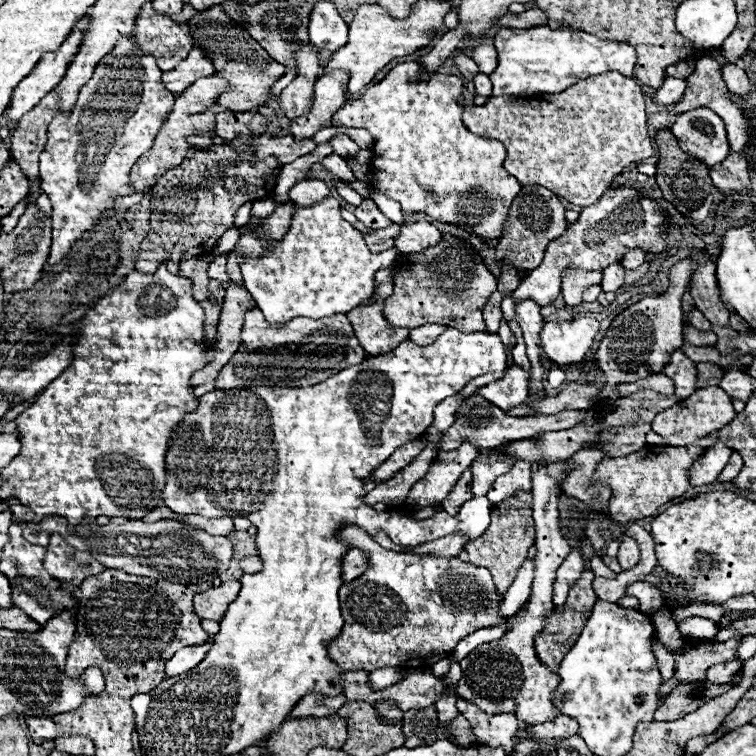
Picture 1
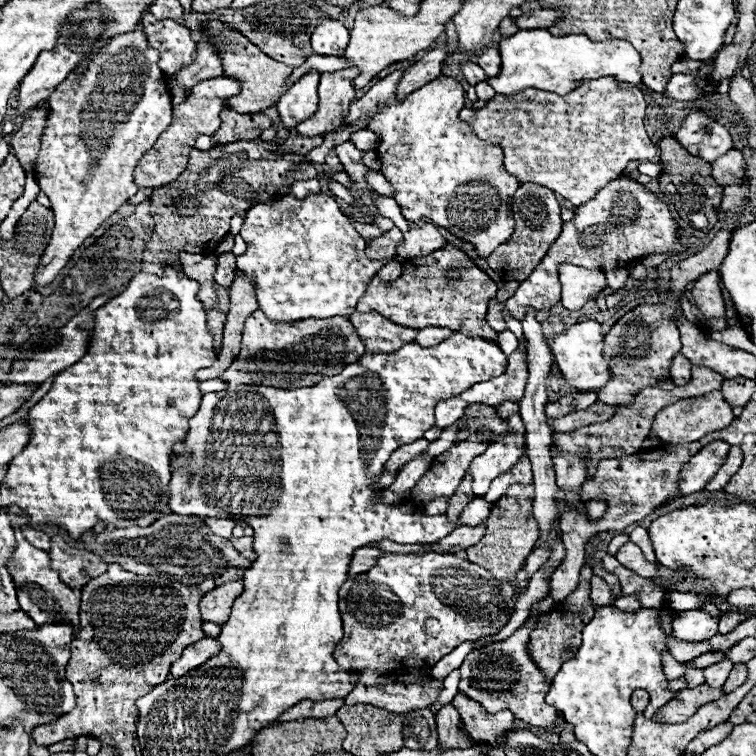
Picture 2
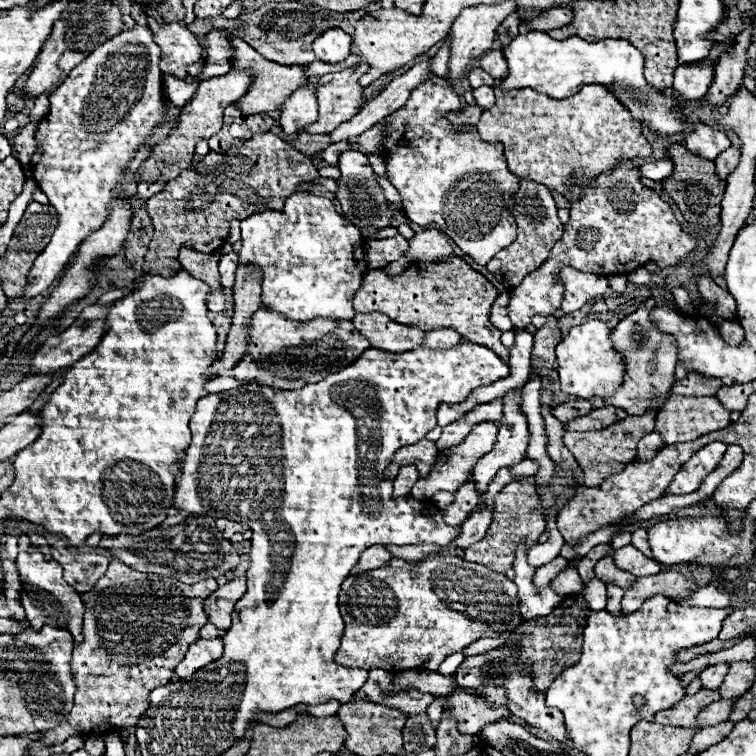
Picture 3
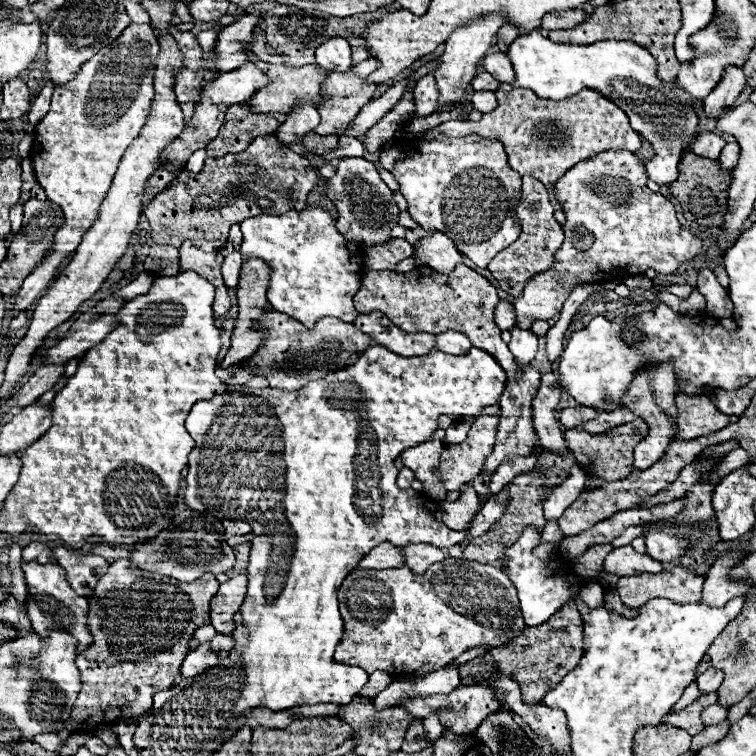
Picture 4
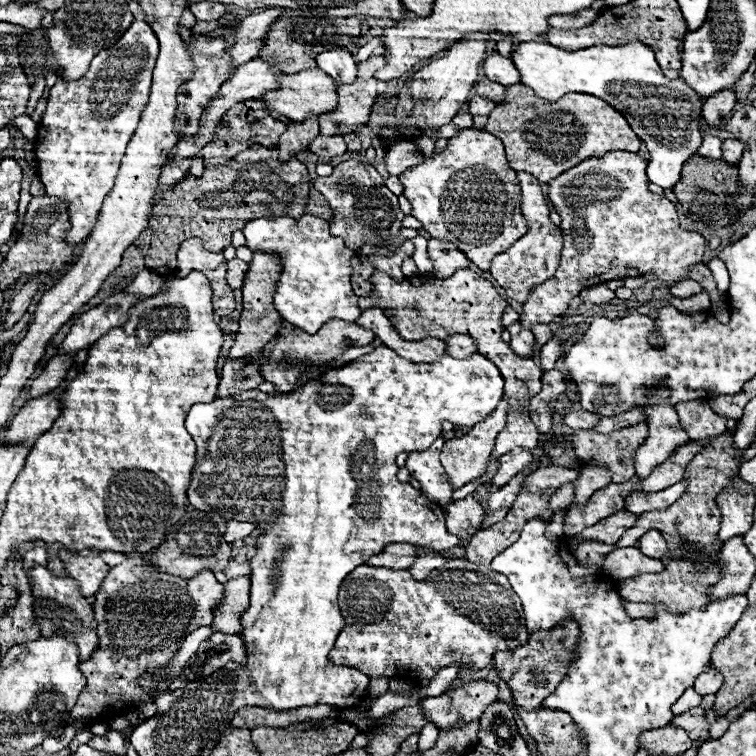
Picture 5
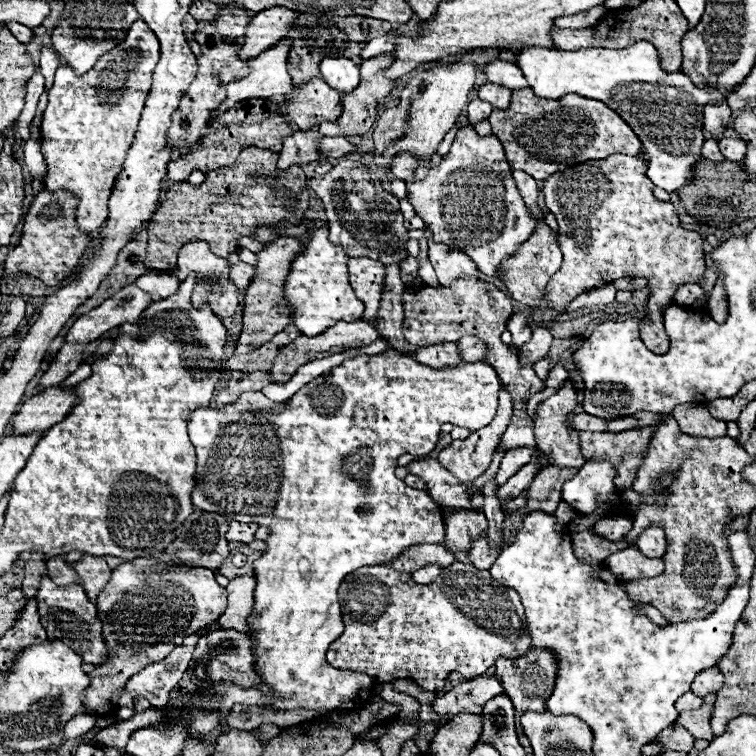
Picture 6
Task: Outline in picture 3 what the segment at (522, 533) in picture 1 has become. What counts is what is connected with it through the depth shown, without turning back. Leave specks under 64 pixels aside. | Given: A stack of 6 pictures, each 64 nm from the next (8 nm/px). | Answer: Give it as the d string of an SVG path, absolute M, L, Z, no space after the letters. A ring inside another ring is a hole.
M514 480L508 486L504 486L504 490L494 498L494 520L486 532L486 536L478 542L472 544L470 548L466 548L464 552L464 560L476 562L476 564L484 564L500 574L508 574L508 570L512 568L514 562L514 548L518 544L522 544L526 540L526 546L532 548L538 540L538 536L546 530L546 522L544 516L540 512L540 504L538 500L524 500L524 484L530 484L526 480Z

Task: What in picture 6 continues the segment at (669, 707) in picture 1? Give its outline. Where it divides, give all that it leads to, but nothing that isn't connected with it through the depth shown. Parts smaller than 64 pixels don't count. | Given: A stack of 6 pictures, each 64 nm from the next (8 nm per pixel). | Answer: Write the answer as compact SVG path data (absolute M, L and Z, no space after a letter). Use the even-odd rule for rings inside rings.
M708 694L704 698L702 708L688 710L688 712L680 712L676 724L680 724L682 728L686 728L696 740L698 738L712 740L714 734L710 730L710 718L712 718L712 710L714 710L714 700L716 700L716 694Z

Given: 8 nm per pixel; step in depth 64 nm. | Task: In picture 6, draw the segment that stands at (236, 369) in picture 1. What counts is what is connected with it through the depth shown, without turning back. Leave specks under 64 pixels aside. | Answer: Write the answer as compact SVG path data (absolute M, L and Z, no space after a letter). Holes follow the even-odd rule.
M364 320L340 322L340 324L332 326L332 328L328 328L324 334L318 334L318 336L314 336L314 338L308 338L308 336L302 334L302 336L298 336L292 344L288 344L286 348L280 350L282 354L280 354L280 360L278 360L278 362L280 362L280 368L282 368L282 370L272 372L272 380L274 380L276 384L284 384L284 382L288 382L288 380L292 378L294 370L296 370L298 366L306 364L306 362L320 360L320 358L326 358L326 356L332 356L332 354L340 354L340 352L346 352L346 350L352 350L352 348L364 348L364 346L376 342L378 338L380 338L378 330L376 330L372 324L364 322Z

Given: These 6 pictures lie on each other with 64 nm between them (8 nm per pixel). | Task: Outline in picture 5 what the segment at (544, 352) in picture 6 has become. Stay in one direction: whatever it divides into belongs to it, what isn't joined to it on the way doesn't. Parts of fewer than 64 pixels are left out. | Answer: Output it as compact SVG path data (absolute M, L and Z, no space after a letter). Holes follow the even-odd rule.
M536 324L536 326L532 326L532 334L534 334L534 340L536 340L534 348L538 352L552 338L552 328L548 324Z

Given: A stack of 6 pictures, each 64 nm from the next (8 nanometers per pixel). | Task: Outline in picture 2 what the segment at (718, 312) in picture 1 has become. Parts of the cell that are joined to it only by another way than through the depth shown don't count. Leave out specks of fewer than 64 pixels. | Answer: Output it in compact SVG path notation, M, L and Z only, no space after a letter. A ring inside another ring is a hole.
M708 272L696 280L694 290L692 290L692 298L706 318L712 318L712 316L724 318L724 298L718 288L718 274L716 272Z

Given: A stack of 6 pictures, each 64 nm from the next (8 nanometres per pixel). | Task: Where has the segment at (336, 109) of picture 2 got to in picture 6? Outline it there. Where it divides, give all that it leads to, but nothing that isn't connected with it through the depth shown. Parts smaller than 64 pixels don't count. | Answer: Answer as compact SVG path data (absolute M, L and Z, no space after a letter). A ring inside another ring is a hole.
M392 54L376 56L376 58L370 58L370 60L362 62L362 66L360 66L362 78L360 78L358 88L352 94L344 94L342 96L344 110L342 110L342 114L340 114L340 118L336 122L320 124L322 136L362 136L362 134L366 134L372 128L372 124L376 120L376 108L392 92L392 88L396 84L396 78L392 80L392 78L384 76L384 68L388 68L390 64L392 64Z

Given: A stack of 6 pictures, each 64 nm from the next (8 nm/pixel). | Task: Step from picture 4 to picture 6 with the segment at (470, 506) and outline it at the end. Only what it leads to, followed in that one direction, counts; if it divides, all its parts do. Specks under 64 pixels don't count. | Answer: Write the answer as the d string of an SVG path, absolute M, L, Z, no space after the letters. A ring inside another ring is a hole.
M456 510L446 518L446 540L444 546L450 552L468 552L472 540L488 534L488 522L482 512Z

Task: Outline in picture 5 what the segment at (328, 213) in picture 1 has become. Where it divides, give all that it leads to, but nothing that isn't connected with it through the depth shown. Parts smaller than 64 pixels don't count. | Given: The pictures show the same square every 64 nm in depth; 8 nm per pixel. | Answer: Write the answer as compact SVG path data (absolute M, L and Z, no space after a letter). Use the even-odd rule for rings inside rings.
M310 214L300 220L290 216L282 218L260 218L252 220L244 228L246 246L250 250L272 252L276 250L282 258L284 272L278 280L276 290L276 310L286 322L302 328L308 334L318 332L328 320L340 318L346 322L356 322L360 316L358 296L352 292L350 284L350 260L354 252L344 246L340 238L330 236L328 222Z

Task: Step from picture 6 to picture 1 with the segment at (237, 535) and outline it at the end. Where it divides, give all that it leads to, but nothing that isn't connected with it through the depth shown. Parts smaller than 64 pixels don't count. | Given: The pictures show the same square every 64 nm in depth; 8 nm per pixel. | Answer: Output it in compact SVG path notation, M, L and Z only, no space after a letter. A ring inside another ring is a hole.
M172 514L172 518L180 518L186 524L194 526L194 528L200 528L200 530L206 530L208 534L214 534L214 536L228 536L234 528L232 518L228 518L228 516L224 516L224 518L204 518L204 516L178 516L178 514Z

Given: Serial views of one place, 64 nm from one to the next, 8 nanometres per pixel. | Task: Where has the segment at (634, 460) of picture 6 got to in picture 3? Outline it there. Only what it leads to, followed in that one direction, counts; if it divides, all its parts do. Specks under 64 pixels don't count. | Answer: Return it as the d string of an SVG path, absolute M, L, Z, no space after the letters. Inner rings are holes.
M628 416L626 420L620 420L604 430L590 430L590 432L566 432L564 444L566 448L576 456L580 468L586 476L586 486L600 486L610 474L622 472L624 466L628 466L636 458L636 444L654 430L654 416Z

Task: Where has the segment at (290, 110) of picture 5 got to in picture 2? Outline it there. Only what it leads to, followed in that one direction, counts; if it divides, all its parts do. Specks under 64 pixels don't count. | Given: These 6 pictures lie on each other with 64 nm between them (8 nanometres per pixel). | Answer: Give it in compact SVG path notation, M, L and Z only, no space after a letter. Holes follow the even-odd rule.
M210 20L202 34L212 38L214 44L218 46L218 54L224 62L224 76L238 78L242 82L242 92L228 100L228 106L234 108L236 112L262 112L266 108L272 108L280 100L280 96L288 90L286 82L288 82L290 74L294 72L294 66L286 66L282 62L268 58L248 38L244 38L240 32L228 28L228 24Z

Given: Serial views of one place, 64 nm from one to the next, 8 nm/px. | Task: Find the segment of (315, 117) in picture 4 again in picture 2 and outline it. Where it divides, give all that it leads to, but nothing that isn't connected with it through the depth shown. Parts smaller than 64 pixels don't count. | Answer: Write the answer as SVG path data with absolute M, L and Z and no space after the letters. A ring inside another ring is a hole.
M318 72L302 76L296 84L290 86L290 90L276 104L282 124L288 130L296 128L300 120L312 118L312 112L316 112L316 80L320 80Z

